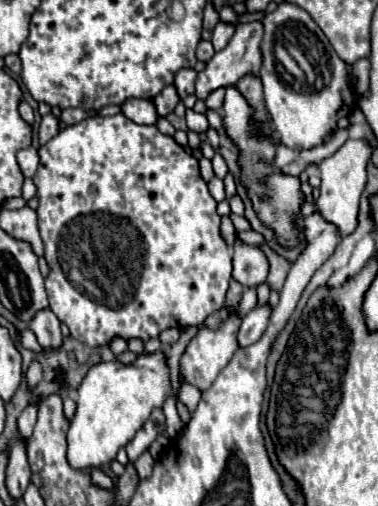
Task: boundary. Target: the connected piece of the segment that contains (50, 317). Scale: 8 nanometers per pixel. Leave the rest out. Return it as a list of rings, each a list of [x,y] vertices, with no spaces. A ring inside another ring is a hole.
[[[50,308],[44,312],[38,312],[34,320],[30,322],[30,330],[36,334],[38,344],[44,350],[58,350],[62,346],[62,332],[60,332],[60,320],[54,316]]]

